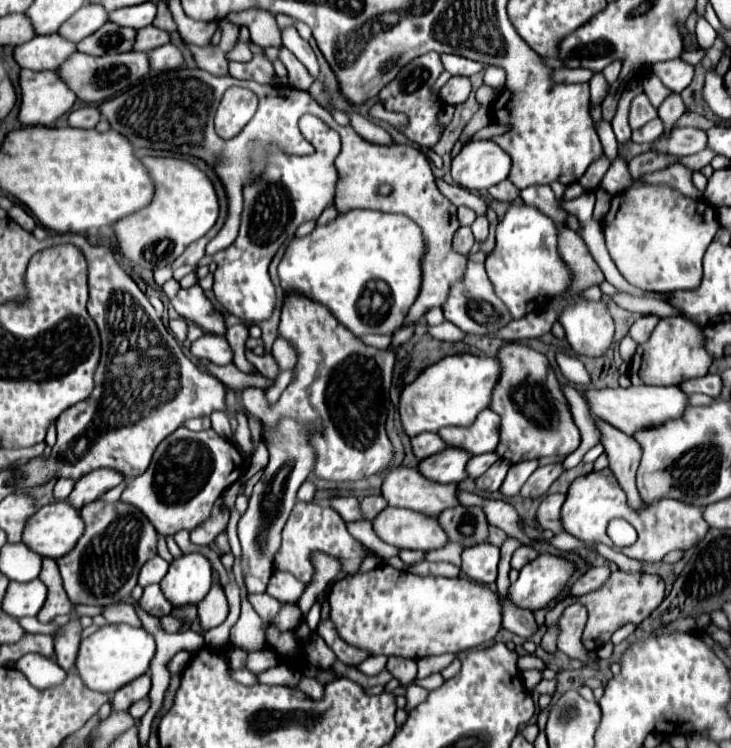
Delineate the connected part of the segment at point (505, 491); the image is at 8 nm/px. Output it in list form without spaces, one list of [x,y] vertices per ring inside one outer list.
[[[538,460],[532,462],[520,462],[520,464],[512,464],[502,486],[500,486],[500,494],[502,496],[516,496],[522,488],[522,484],[528,480],[528,476],[538,468]]]

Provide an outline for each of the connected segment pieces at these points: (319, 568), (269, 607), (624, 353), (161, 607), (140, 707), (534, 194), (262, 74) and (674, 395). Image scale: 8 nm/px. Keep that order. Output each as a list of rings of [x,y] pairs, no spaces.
[[[316,554],[314,556],[316,562],[316,580],[312,580],[312,584],[306,584],[306,590],[302,594],[302,598],[298,600],[298,606],[302,610],[303,617],[306,616],[308,610],[312,608],[312,604],[316,602],[316,596],[328,586],[330,580],[334,580],[340,572],[340,562],[332,560],[330,556],[324,554]]]
[[[248,594],[248,600],[264,620],[268,620],[268,616],[272,616],[276,608],[280,608],[280,602],[268,594]]]
[[[624,336],[624,340],[620,342],[620,358],[624,360],[624,362],[628,362],[630,358],[632,358],[632,354],[634,354],[634,350],[636,350],[636,342],[630,338],[630,336]]]
[[[152,584],[152,586],[144,588],[144,594],[142,594],[142,598],[140,598],[140,606],[142,606],[148,614],[152,614],[152,616],[156,616],[156,618],[160,618],[162,614],[172,612],[172,608],[174,608],[174,606],[166,600],[166,596],[162,594],[160,584]]]
[[[144,698],[144,700],[138,700],[136,704],[132,704],[132,706],[128,708],[128,714],[130,714],[130,716],[132,716],[134,720],[138,720],[138,718],[142,718],[142,716],[146,714],[148,706],[150,706],[150,698]]]
[[[530,186],[520,192],[520,198],[526,204],[536,204],[536,208],[540,208],[542,212],[548,212],[548,216],[552,216],[556,224],[564,224],[566,212],[558,206],[550,186]]]
[[[252,46],[254,58],[248,62],[230,62],[229,73],[240,80],[254,80],[260,84],[272,84],[276,72],[272,64],[264,58],[260,46]]]
[[[628,386],[628,388],[604,388],[586,392],[584,398],[596,416],[622,430],[624,434],[634,436],[638,430],[660,426],[668,420],[676,420],[688,408],[688,394],[678,386]]]

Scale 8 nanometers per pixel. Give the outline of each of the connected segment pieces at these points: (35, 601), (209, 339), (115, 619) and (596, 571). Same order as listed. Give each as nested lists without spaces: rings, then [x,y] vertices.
[[[30,580],[30,582],[10,582],[8,592],[4,596],[2,610],[8,616],[22,618],[22,616],[36,616],[46,602],[46,586],[42,580]]]
[[[204,334],[202,338],[198,338],[196,342],[192,342],[190,346],[192,354],[196,358],[206,358],[218,366],[226,366],[232,364],[232,348],[226,342],[224,336],[216,336],[216,334]]]
[[[116,604],[116,606],[108,606],[104,610],[104,618],[110,622],[110,624],[118,624],[118,622],[126,622],[130,626],[142,626],[140,618],[136,616],[134,608],[132,606],[126,606],[126,604]]]
[[[598,566],[598,568],[590,568],[584,576],[580,576],[572,588],[570,588],[570,596],[582,596],[588,594],[596,588],[600,588],[600,584],[604,584],[604,580],[610,576],[608,566]]]

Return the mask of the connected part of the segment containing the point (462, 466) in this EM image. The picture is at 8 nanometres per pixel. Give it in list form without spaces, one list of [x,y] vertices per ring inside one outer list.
[[[444,448],[444,452],[438,452],[436,456],[430,456],[418,464],[418,470],[428,480],[440,482],[440,484],[460,484],[464,478],[468,478],[466,464],[472,458],[470,452],[462,448]]]

